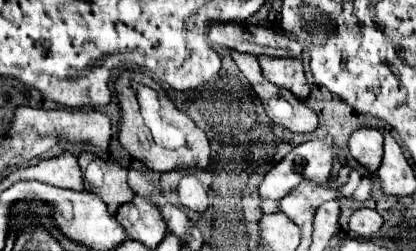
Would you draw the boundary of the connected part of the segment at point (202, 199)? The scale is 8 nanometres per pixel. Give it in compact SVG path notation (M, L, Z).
M184 173L180 185L178 185L178 195L180 195L180 203L196 213L204 213L208 207L208 193L204 191L204 187L200 185L200 181L196 179L194 173Z

